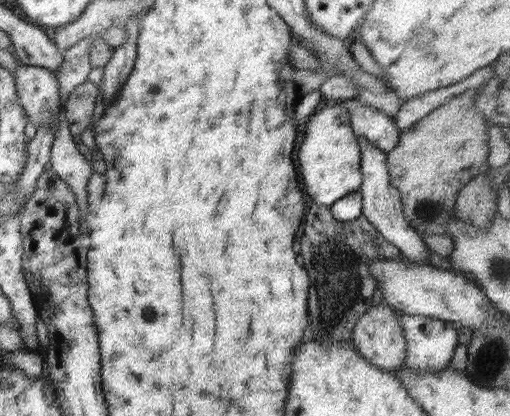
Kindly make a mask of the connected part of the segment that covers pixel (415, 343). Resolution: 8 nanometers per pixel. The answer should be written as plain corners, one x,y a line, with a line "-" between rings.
399,315
400,326
406,340
405,366
417,372
439,372
451,365
452,357
458,347
458,329
449,322
422,315

